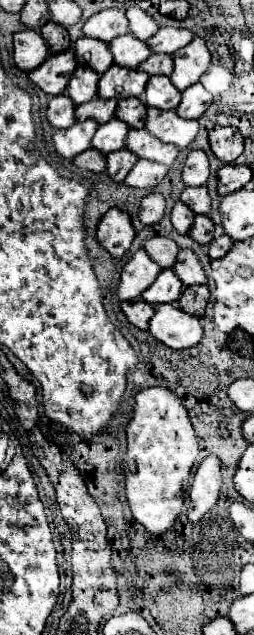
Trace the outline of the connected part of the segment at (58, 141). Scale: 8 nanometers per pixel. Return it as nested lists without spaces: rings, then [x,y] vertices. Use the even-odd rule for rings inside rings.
[[[77,121],[69,129],[59,129],[53,135],[53,143],[57,147],[57,153],[65,159],[73,159],[75,155],[87,151],[91,147],[91,137],[95,135],[95,129],[99,127],[97,121]]]

